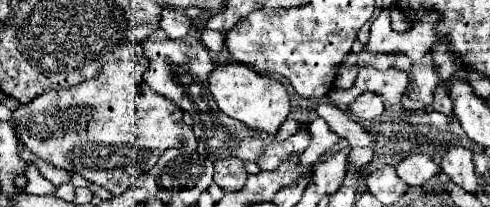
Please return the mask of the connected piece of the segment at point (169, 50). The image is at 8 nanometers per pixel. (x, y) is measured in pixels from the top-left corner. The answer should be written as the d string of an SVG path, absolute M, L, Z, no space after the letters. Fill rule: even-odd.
M157 29L141 43L141 47L143 47L145 59L149 61L149 69L143 75L145 83L155 93L173 101L181 111L191 113L191 117L195 121L193 131L195 131L195 137L199 143L197 151L201 155L209 157L213 163L223 157L239 157L239 159L247 159L247 161L257 161L263 145L281 141L279 135L265 137L265 133L253 133L253 129L245 129L245 125L241 125L241 121L233 121L231 117L225 117L225 113L221 113L217 109L217 103L213 101L213 97L209 93L209 83L207 83L209 73L215 69L215 65L211 61L207 47L197 37L187 35L181 41L169 41L165 37L165 33L161 33L161 29Z

